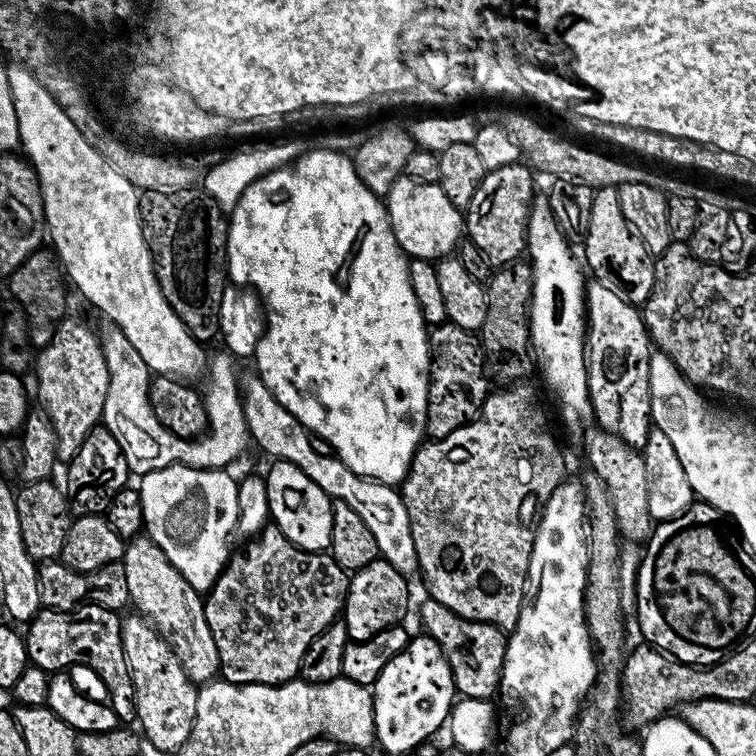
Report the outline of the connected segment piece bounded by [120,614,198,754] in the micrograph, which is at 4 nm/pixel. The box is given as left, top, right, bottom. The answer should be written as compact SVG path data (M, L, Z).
M128 614L123 618L128 622L128 632L120 632L122 646L128 644L128 651L124 657L128 660L136 656L136 715L140 720L138 725L143 739L148 740L160 752L179 753L180 747L190 738L192 724L196 721L197 685L188 679L180 659L172 650L172 645L165 637L156 640L157 634L152 636L156 628L148 632L152 626L143 615Z

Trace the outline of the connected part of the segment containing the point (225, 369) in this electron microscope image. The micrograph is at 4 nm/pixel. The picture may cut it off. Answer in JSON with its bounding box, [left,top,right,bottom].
[199,354,250,469]

